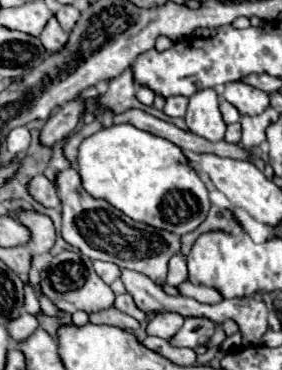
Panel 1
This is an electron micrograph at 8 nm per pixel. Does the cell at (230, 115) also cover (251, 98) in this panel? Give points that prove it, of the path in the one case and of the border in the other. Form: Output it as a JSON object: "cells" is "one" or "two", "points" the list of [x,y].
{"cells":"two","points":[[220,95],[222,95],[227,101],[229,101],[229,103],[231,103],[231,105],[233,105],[235,109],[237,109],[241,117]]}

